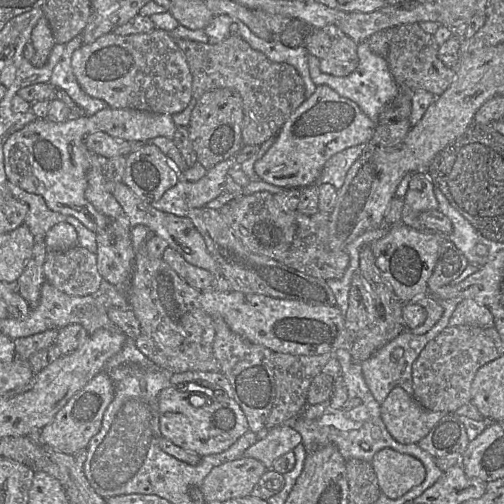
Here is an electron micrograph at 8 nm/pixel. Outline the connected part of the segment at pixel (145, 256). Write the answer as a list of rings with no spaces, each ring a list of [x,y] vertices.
[[[146,243],[140,246],[128,293],[128,304],[140,324],[136,347],[169,374],[187,371],[220,372],[213,354],[215,324],[200,304],[201,292],[188,285],[161,258],[149,256]]]

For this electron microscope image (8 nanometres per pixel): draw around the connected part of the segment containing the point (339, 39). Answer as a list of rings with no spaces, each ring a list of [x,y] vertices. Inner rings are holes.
[[[335,33],[327,55],[320,60],[320,69],[334,76],[347,76],[358,67],[357,46],[351,37]]]

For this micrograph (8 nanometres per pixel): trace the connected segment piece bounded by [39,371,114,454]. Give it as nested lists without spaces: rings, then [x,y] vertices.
[[[101,371],[72,396],[54,419],[39,431],[41,444],[65,454],[74,454],[87,449],[91,438],[99,432],[104,412],[113,398],[113,382],[106,372]]]

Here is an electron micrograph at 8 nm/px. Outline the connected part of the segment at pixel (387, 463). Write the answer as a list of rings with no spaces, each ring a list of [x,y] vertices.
[[[391,448],[379,450],[371,464],[381,493],[390,499],[402,497],[425,479],[425,468],[419,459]]]

